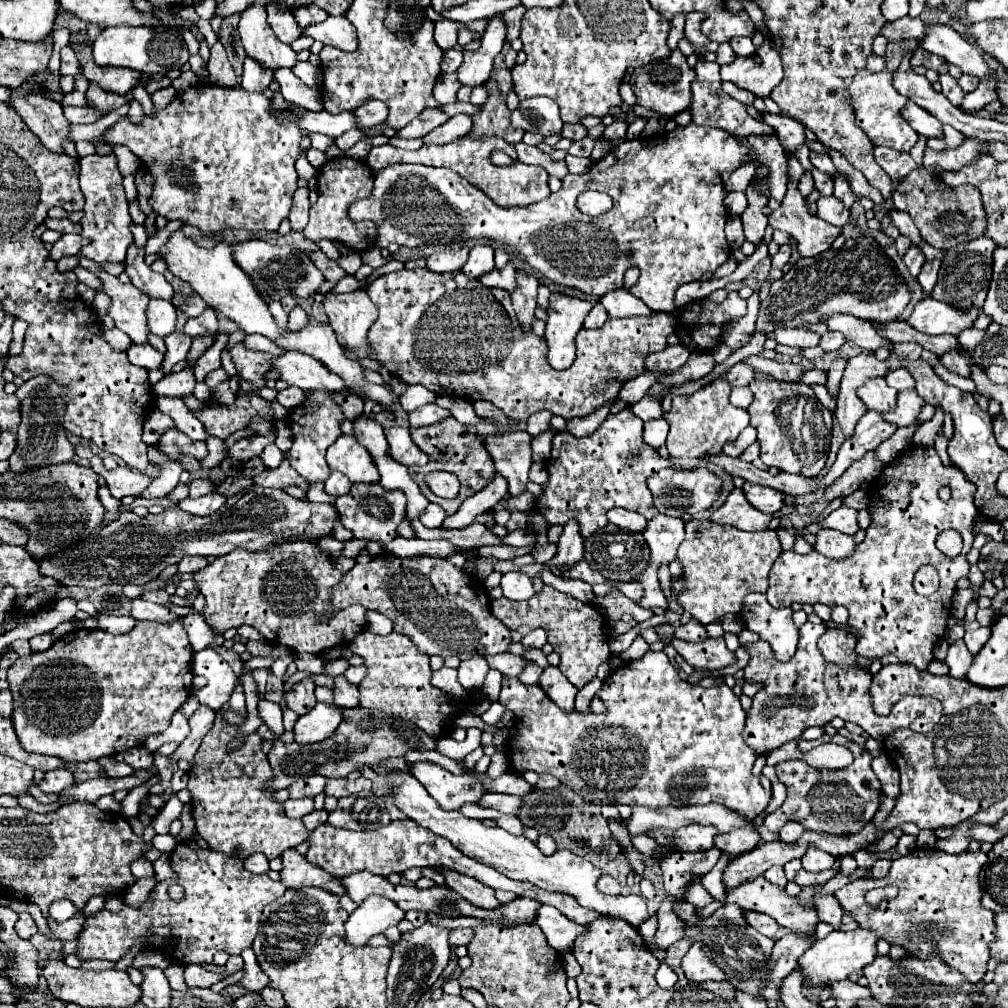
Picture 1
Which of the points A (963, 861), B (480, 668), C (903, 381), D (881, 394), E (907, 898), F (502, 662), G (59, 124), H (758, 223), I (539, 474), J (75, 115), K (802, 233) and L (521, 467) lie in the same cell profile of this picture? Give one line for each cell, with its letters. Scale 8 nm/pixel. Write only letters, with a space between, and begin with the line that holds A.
A E
B
C
D
F
G
H
I
J
K
L

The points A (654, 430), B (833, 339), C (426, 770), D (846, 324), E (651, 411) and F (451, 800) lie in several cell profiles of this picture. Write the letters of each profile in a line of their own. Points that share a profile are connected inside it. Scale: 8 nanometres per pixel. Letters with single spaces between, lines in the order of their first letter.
A
B
C F
D
E

